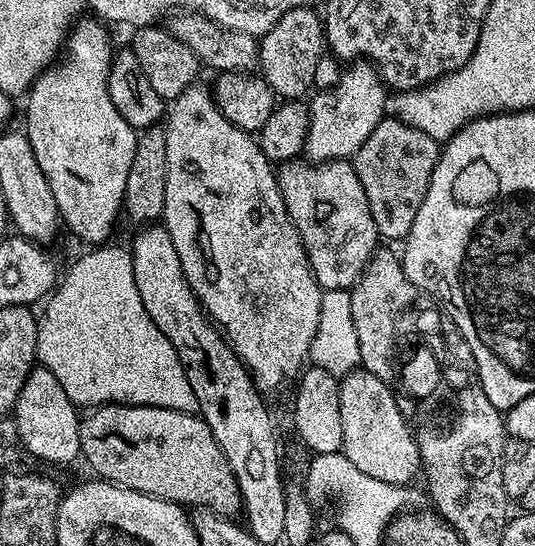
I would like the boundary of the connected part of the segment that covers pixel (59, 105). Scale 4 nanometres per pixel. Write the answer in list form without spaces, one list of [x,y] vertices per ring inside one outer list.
[[[81,19],[74,24],[73,28],[67,34],[67,40],[63,46],[63,53],[60,59],[53,62],[49,68],[44,69],[29,88],[25,105],[25,126],[23,132],[29,138],[31,147],[35,151],[35,159],[39,159],[39,167],[43,167],[43,175],[47,175],[47,183],[51,183],[51,191],[55,191],[55,203],[61,212],[61,220],[64,228],[70,229],[77,237],[82,237],[85,241],[93,241],[89,243],[105,243],[110,240],[109,237],[113,233],[113,224],[120,218],[123,213],[123,202],[125,200],[125,188],[127,187],[127,171],[131,171],[131,159],[135,159],[135,147],[139,136],[138,130],[133,129],[127,123],[127,119],[123,119],[123,115],[119,115],[119,111],[115,111],[115,103],[111,103],[111,95],[109,94],[109,65],[113,61],[115,45],[109,42],[109,33],[104,24],[97,19]]]

